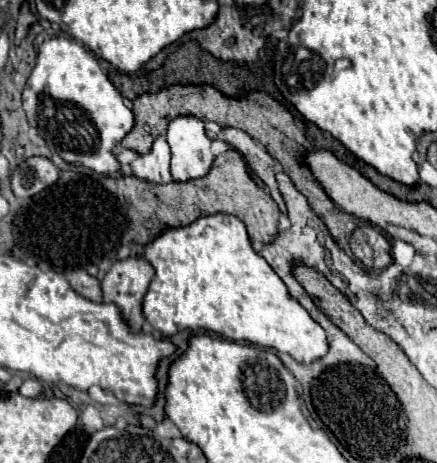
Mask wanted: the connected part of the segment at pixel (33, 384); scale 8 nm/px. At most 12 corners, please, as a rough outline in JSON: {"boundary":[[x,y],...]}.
{"boundary":[[36,378],[24,380],[20,394],[26,398],[44,398],[44,386]]}

